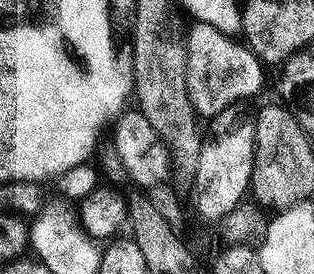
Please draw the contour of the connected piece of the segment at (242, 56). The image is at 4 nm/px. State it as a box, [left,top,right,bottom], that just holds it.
[183,22,265,117]

